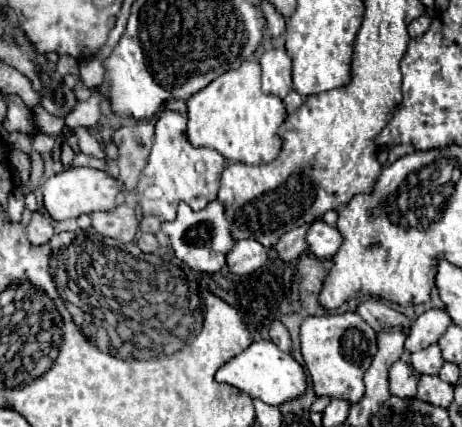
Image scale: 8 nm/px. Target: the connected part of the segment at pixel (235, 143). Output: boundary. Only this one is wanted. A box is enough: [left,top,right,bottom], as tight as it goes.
[186,60,286,164]

